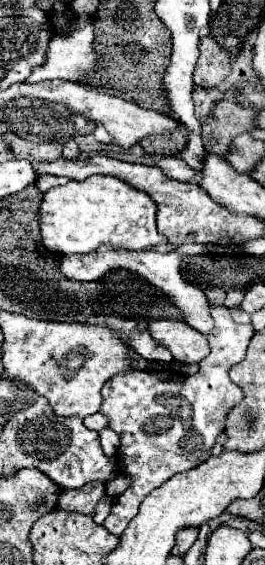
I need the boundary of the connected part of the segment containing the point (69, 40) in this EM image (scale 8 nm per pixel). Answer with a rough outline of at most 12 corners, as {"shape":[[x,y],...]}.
{"shape":[[77,19],[67,33],[53,35],[47,61],[27,83],[77,81],[97,61],[93,23]]}

